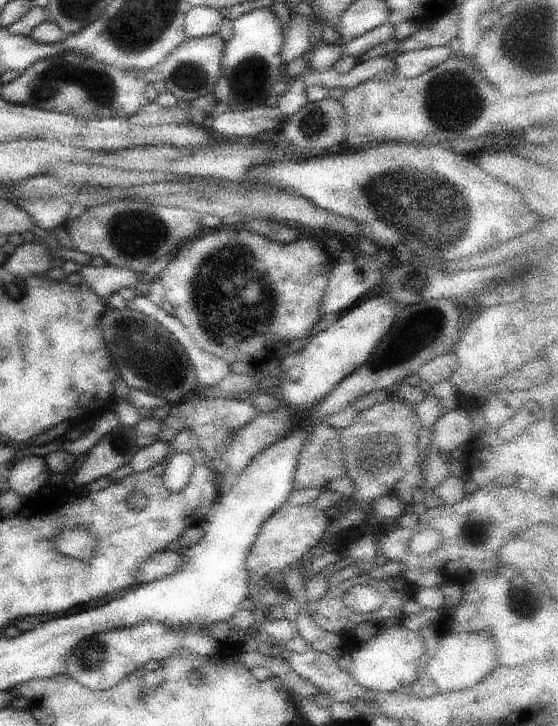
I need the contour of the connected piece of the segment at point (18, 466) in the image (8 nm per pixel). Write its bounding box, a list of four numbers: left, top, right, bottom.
[8,455,52,499]

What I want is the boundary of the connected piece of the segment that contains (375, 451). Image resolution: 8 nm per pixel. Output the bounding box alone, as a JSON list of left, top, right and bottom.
[342,393,420,509]

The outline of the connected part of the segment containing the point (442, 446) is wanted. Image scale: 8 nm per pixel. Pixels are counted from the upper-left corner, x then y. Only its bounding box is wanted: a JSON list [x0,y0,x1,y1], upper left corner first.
[432,407,473,454]

